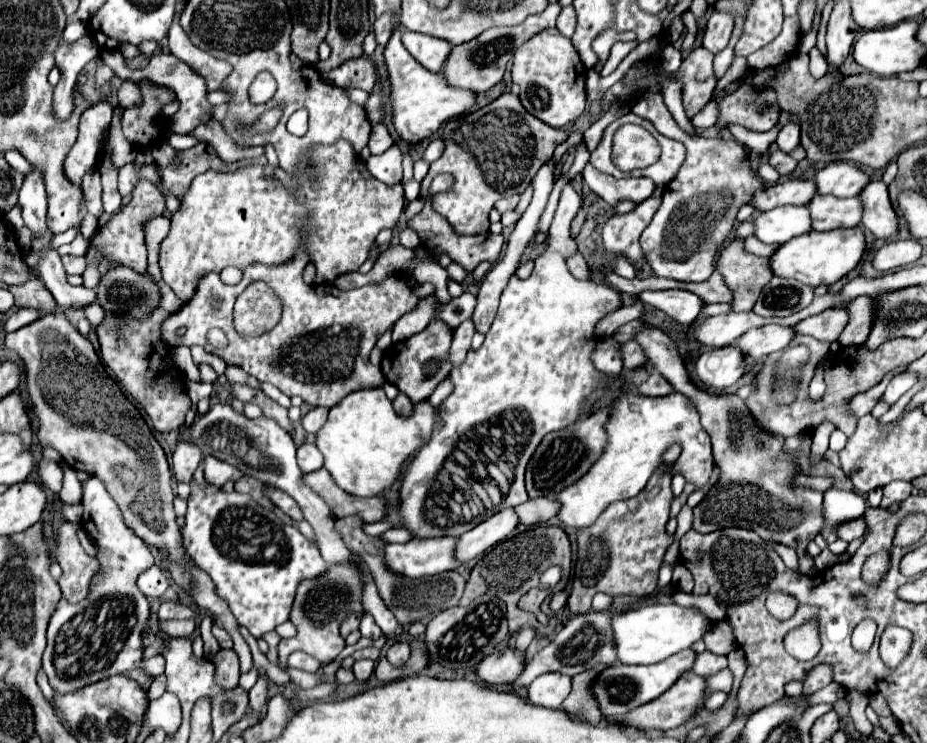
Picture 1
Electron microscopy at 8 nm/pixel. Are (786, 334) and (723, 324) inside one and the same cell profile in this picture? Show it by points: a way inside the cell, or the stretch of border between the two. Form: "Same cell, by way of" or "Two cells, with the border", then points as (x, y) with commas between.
Two cells, with the border (734, 344), (734, 341), (738, 339), (738, 337), (742, 335), (742, 333), (749, 331), (751, 328), (763, 327), (764, 325), (773, 324), (775, 322)

